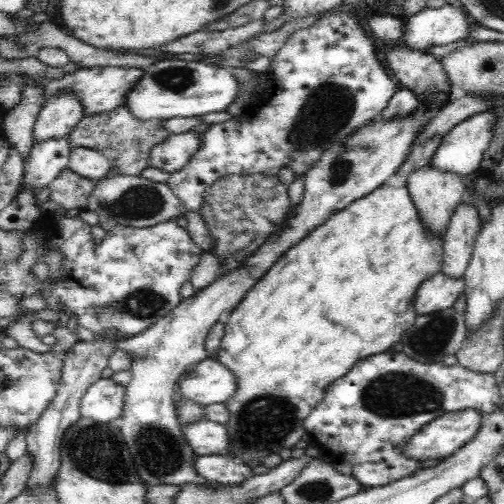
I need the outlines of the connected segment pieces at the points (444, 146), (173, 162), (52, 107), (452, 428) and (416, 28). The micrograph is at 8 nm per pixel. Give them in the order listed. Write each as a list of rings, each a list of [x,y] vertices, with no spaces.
[[[485,111],[478,112],[472,118],[460,122],[441,138],[439,147],[436,148],[429,164],[433,168],[439,168],[442,172],[459,174],[462,178],[465,178],[468,174],[479,173],[482,154],[488,150],[488,145],[492,140],[493,126],[497,119],[493,112]]]
[[[188,131],[170,134],[158,145],[151,148],[150,165],[147,168],[160,168],[172,174],[180,170],[200,146],[199,138],[203,132]]]
[[[60,90],[39,110],[33,126],[33,144],[68,135],[82,117],[83,108],[77,96],[73,92]]]
[[[476,407],[443,414],[416,431],[404,453],[422,460],[444,459],[472,439],[485,418]]]
[[[446,4],[443,8],[426,7],[404,21],[404,38],[412,50],[428,54],[432,46],[444,46],[466,39],[468,28],[477,22],[470,12],[464,15],[458,8]]]

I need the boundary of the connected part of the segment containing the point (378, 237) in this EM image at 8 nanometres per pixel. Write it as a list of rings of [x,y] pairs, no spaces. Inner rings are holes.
[[[380,186],[371,194],[350,203],[348,207],[333,212],[324,224],[310,231],[296,246],[289,247],[270,271],[247,292],[247,296],[231,310],[230,318],[224,326],[225,334],[217,352],[217,360],[234,375],[236,381],[236,392],[225,403],[230,415],[228,422],[225,422],[229,438],[227,456],[250,466],[252,460],[263,461],[264,458],[279,453],[284,448],[293,449],[306,433],[304,418],[308,418],[309,411],[320,402],[321,395],[330,383],[337,378],[342,378],[357,361],[398,346],[402,334],[410,329],[416,320],[416,290],[424,280],[440,273],[443,269],[444,245],[443,234],[433,232],[431,228],[425,226],[406,186],[400,188]]]

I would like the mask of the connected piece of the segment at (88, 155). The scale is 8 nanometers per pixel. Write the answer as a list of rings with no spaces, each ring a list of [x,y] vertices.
[[[72,147],[70,149],[68,169],[81,177],[93,181],[104,178],[111,167],[110,161],[100,152],[89,148]]]

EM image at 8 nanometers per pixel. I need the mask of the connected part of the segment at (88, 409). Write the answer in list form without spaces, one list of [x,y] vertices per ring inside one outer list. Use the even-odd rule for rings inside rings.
[[[111,377],[97,379],[85,391],[80,402],[81,416],[94,419],[96,422],[118,423],[125,397],[125,387],[114,383]]]

